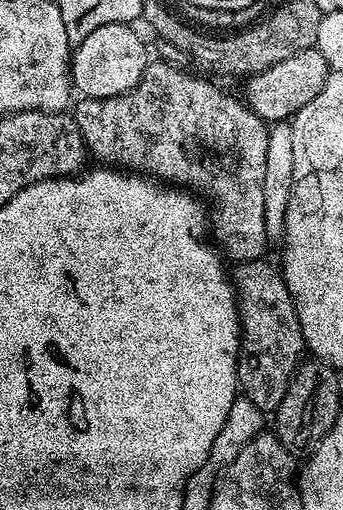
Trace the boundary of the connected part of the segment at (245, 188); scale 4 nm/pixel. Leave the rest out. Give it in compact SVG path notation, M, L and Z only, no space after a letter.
M155 60L155 64L154 61L147 63L140 82L132 90L103 100L82 98L73 105L72 115L87 153L103 165L149 176L197 194L208 205L212 236L214 232L217 247L227 257L230 255L234 262L263 259L268 247L264 230L264 158L268 158L270 133L267 121L260 119L245 99L238 97L237 100L232 93L213 84L218 83L213 79L193 76L177 68L179 65L174 62Z

